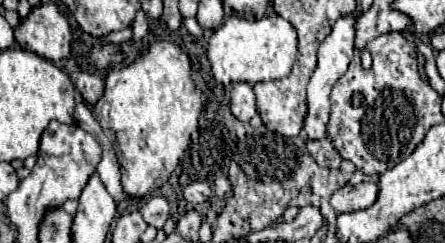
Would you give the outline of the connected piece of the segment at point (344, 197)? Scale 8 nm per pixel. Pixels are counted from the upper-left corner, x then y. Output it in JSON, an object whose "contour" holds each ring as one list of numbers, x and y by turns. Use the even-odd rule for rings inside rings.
{"contour":[[372,181,358,185,344,185,332,195,330,205,336,209,336,213,358,211,370,207,376,201,376,195,378,195,378,185]]}

